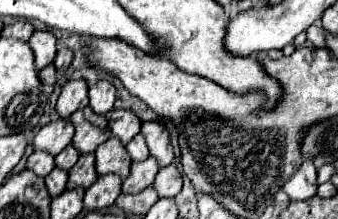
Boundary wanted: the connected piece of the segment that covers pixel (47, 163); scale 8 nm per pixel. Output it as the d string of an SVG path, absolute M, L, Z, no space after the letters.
M34 151L28 157L28 169L32 169L34 173L38 173L40 177L46 177L52 169L54 169L54 157L46 151Z

